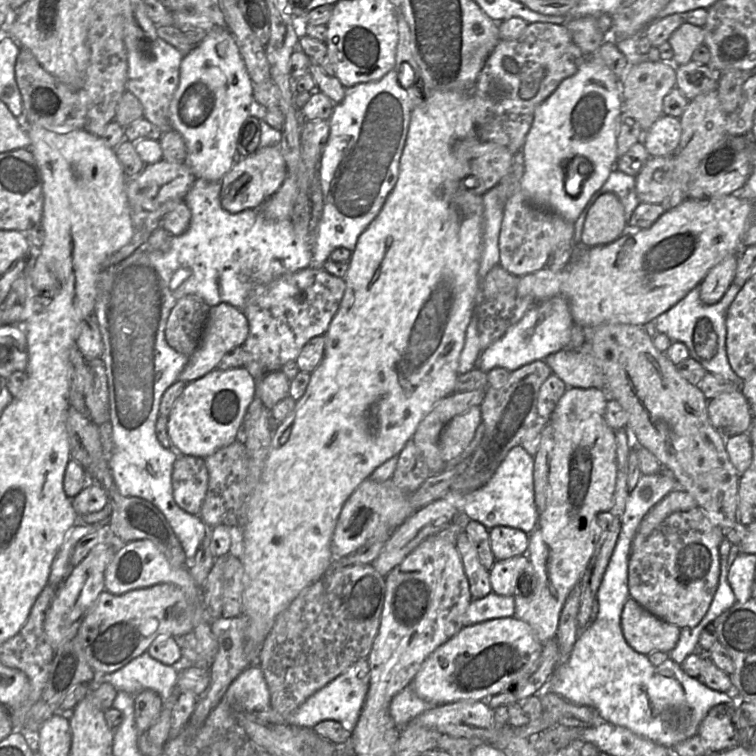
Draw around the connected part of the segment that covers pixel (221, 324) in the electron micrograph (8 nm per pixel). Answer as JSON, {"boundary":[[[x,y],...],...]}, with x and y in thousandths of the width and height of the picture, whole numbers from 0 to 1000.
{"boundary":[[[292,401],[278,407],[275,422],[262,460],[250,471],[250,478],[238,493],[235,503],[243,507],[266,500],[287,484],[296,470],[320,458],[329,442],[329,430],[321,410],[304,402]]]}

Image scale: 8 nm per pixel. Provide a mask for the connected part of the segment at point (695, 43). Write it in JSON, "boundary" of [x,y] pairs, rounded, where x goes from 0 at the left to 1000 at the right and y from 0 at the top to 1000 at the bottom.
{"boundary":[[[906,28],[884,52],[892,66],[890,85],[898,87],[913,82],[918,67],[931,57],[931,50],[931,36]]]}

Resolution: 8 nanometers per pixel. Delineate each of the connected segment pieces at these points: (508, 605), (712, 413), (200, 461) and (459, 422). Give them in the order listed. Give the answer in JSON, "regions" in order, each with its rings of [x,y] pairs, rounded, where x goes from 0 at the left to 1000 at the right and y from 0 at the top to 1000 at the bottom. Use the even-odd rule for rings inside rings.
{"regions":[[[[648,783],[635,792],[626,792],[615,811],[612,829],[656,817],[681,813],[680,788],[663,788]]],[[[979,516],[951,521],[938,529],[935,541],[940,561],[959,579],[988,573],[997,554],[993,540]]],[[[235,599],[229,615],[228,643],[233,665],[246,677],[263,681],[276,639],[270,606]]],[[[626,537],[589,563],[582,577],[583,602],[589,611],[604,606],[616,594],[636,558],[636,538]]]]}

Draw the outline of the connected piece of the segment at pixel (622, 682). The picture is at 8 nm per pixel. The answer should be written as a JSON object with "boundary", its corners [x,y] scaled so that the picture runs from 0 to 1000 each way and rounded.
{"boundary":[[[876,619],[869,627],[848,628],[843,642],[829,659],[821,702],[790,783],[792,798],[790,817],[776,831],[767,833],[758,860],[747,872],[739,876],[720,906],[720,913],[734,917],[761,933],[779,934],[788,938],[798,955],[827,962],[843,972],[886,991],[890,991],[899,981],[922,972],[929,952],[942,935],[955,930],[966,931],[979,925],[974,914],[958,917],[939,911],[925,898],[909,893],[901,881],[886,869],[872,881],[862,880],[857,873],[857,868],[841,862],[829,851],[824,840],[821,813],[825,800],[833,790],[831,743],[836,716],[857,676],[896,646],[898,646],[896,634],[881,619]]]}

